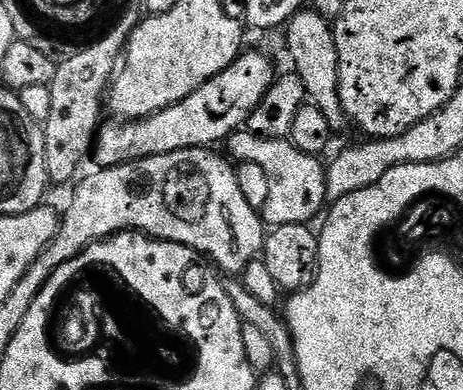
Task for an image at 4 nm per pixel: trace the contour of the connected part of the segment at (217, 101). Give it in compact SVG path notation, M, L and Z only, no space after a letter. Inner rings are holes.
M244 51L229 67L221 70L221 74L209 78L209 82L193 90L189 98L144 120L111 118L111 121L108 119L100 123L93 145L94 163L100 168L112 168L161 154L173 154L177 150L214 149L246 125L276 79L277 71L265 53Z

